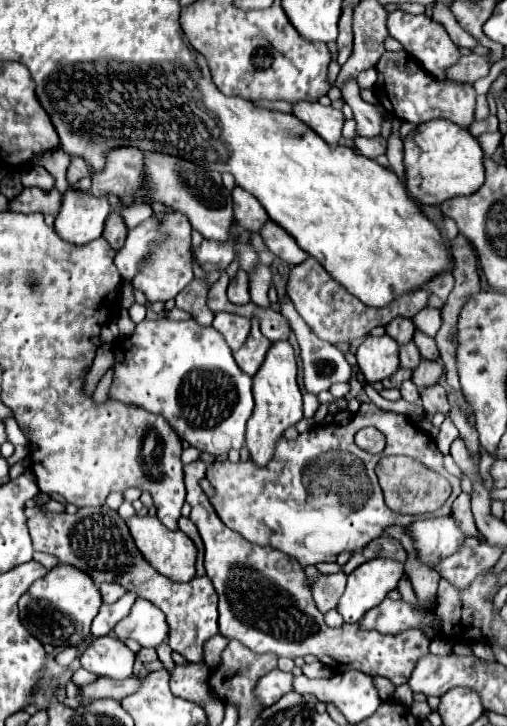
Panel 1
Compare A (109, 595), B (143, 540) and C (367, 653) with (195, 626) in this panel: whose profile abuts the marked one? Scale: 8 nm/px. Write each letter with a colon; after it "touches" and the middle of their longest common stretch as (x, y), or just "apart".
A: touches (114, 582)
B: touches (148, 560)
C: touches (217, 601)

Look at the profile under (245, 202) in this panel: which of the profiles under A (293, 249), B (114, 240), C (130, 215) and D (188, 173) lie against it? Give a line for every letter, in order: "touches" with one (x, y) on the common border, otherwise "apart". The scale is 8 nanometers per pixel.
A: touches (263, 226)
B: apart
C: apart
D: touches (232, 209)

